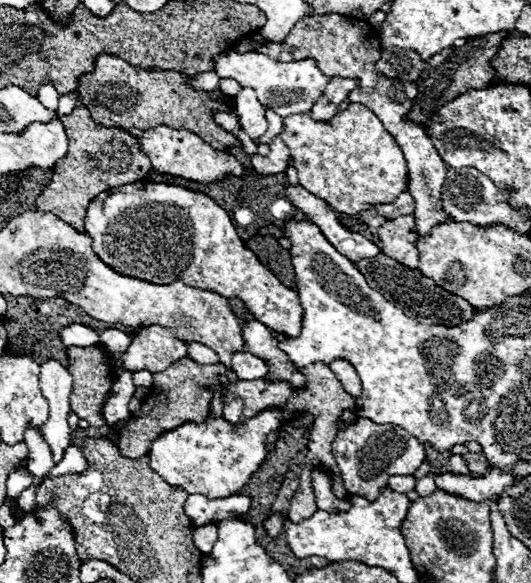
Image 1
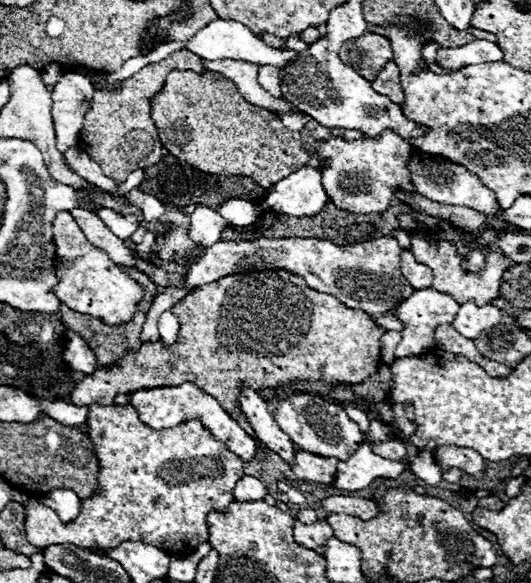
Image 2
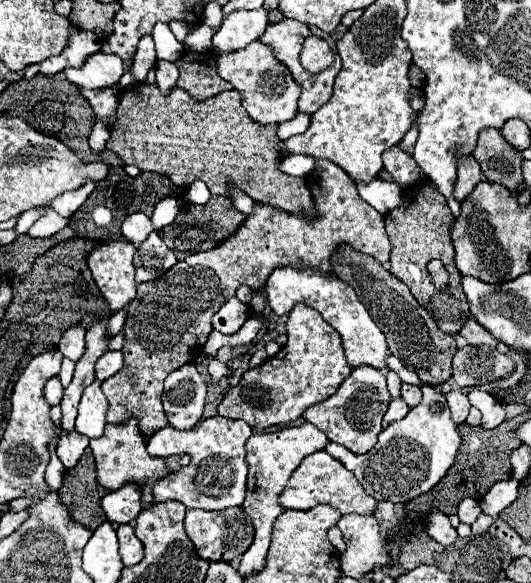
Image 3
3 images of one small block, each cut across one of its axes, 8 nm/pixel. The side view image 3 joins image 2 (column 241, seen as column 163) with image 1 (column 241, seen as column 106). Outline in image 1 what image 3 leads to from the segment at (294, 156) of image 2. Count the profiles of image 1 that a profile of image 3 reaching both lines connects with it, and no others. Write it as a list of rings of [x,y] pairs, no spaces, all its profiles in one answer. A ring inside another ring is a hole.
[[[100,54],[96,58],[94,72],[80,78],[76,92],[82,104],[92,112],[92,120],[102,126],[116,126],[124,130],[170,126],[176,130],[190,130],[218,150],[226,150],[228,146],[242,148],[242,142],[214,120],[216,112],[234,110],[234,98],[222,94],[220,90],[196,90],[188,82],[190,76],[176,70],[140,70],[122,58]]]

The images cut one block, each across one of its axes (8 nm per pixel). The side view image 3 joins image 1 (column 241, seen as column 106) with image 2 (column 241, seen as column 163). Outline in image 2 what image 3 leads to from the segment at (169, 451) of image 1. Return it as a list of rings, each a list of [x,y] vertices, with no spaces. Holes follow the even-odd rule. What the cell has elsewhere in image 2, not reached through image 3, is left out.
[[[130,404],[124,406],[92,406],[88,418],[88,436],[94,444],[94,452],[100,462],[98,484],[100,492],[88,500],[82,500],[82,510],[76,520],[62,524],[58,514],[52,508],[46,508],[38,498],[30,496],[24,510],[24,530],[36,548],[48,544],[70,542],[80,548],[116,548],[124,540],[152,544],[170,556],[186,556],[198,544],[206,542],[210,536],[206,516],[210,512],[228,512],[228,506],[234,502],[232,490],[234,484],[244,476],[244,460],[230,452],[220,440],[214,440],[212,432],[206,430],[200,420],[186,420],[174,428],[154,430],[142,424],[136,408]]]

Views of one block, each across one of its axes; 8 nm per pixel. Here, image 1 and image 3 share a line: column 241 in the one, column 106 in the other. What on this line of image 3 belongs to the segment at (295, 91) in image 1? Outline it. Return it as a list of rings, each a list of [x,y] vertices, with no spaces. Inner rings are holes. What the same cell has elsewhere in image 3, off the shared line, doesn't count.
[[[96,52],[88,56],[82,68],[66,68],[64,74],[66,74],[66,80],[70,80],[72,84],[80,88],[96,90],[118,82],[120,76],[124,74],[124,64],[122,64],[122,58],[114,54]]]

